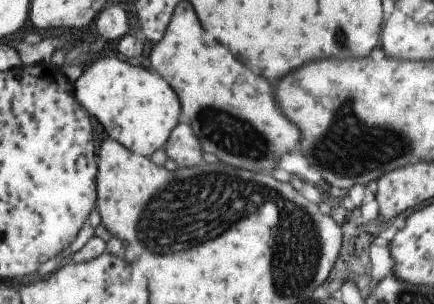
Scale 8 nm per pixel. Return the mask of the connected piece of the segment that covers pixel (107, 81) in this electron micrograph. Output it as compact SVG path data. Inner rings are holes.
M119 57L86 62L81 77L75 81L73 86L75 97L82 101L83 108L87 109L87 112L91 113L92 117L100 123L105 133L126 145L127 149L133 150L136 154L149 158L159 149L165 148L174 129L181 123L179 115L182 115L183 101L179 103L180 99L177 97L179 93L173 91L171 81L167 81L155 71L129 65L125 60L121 61Z

